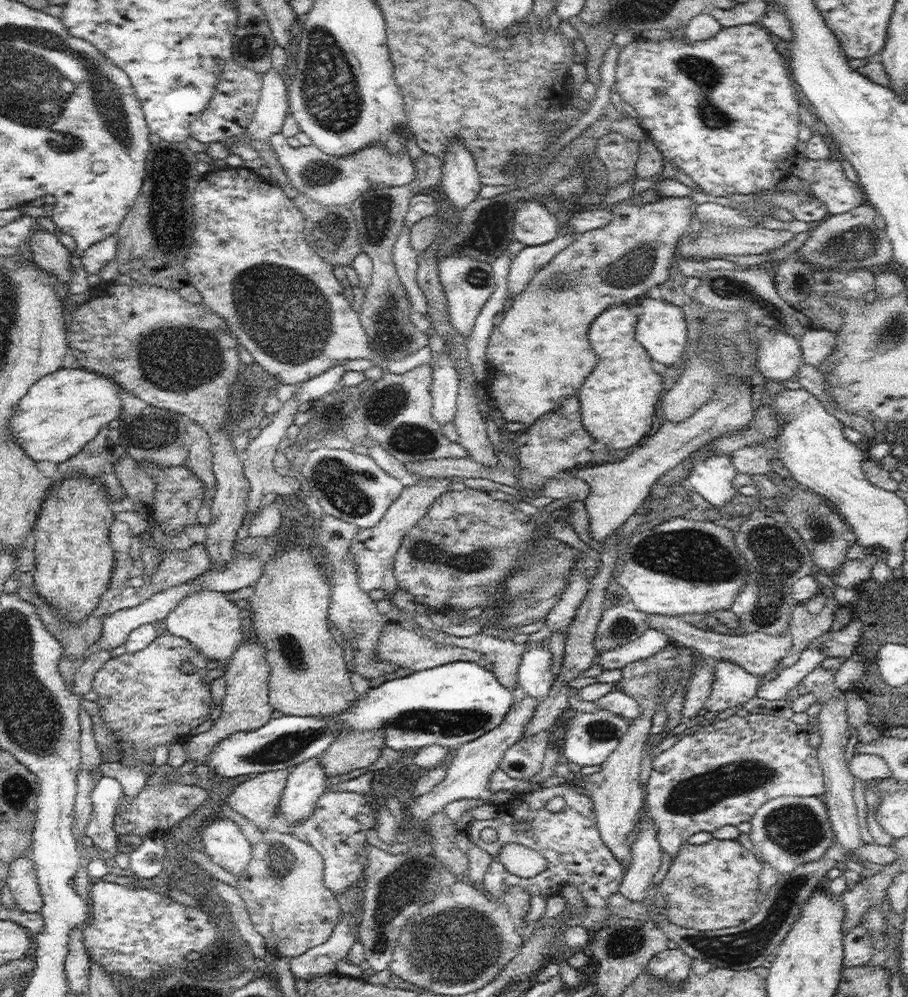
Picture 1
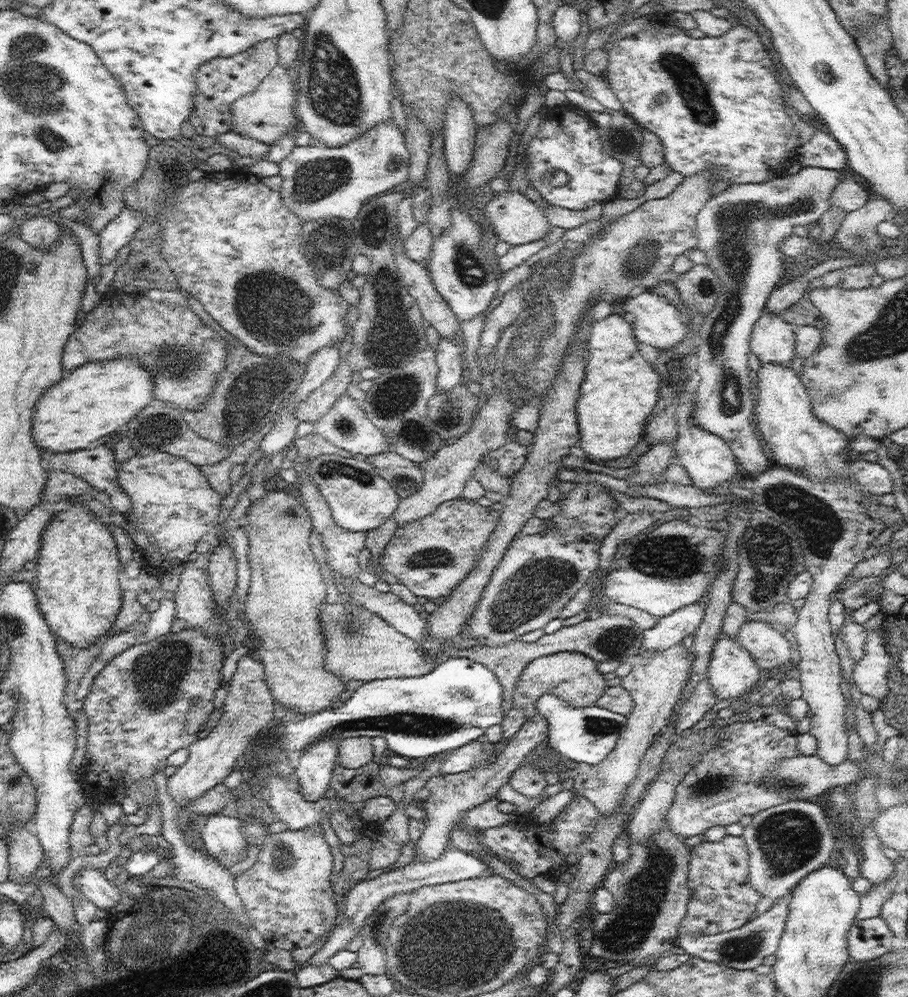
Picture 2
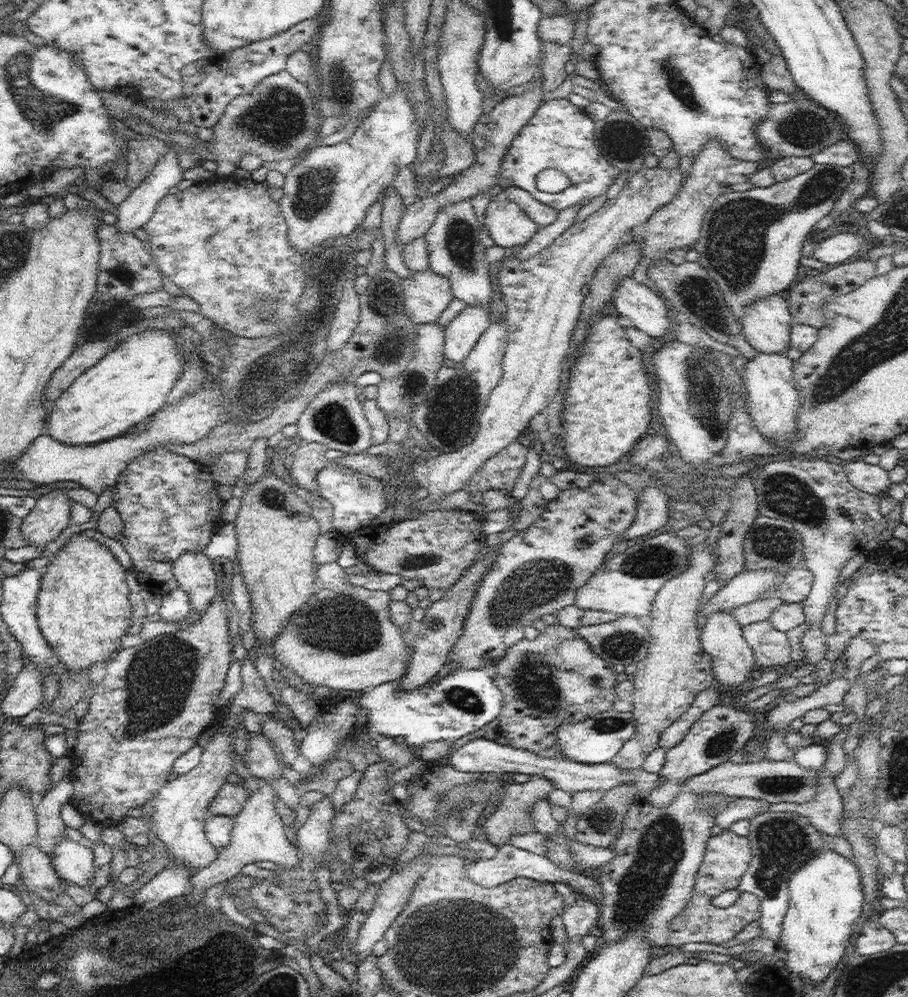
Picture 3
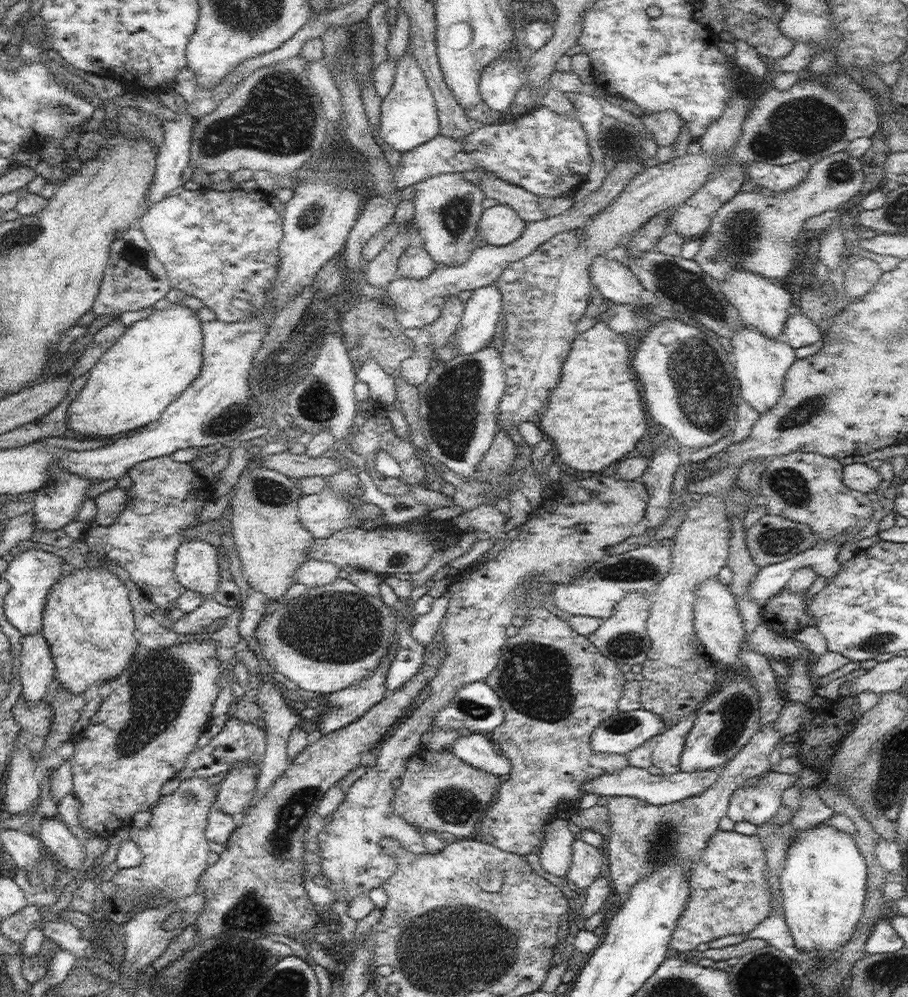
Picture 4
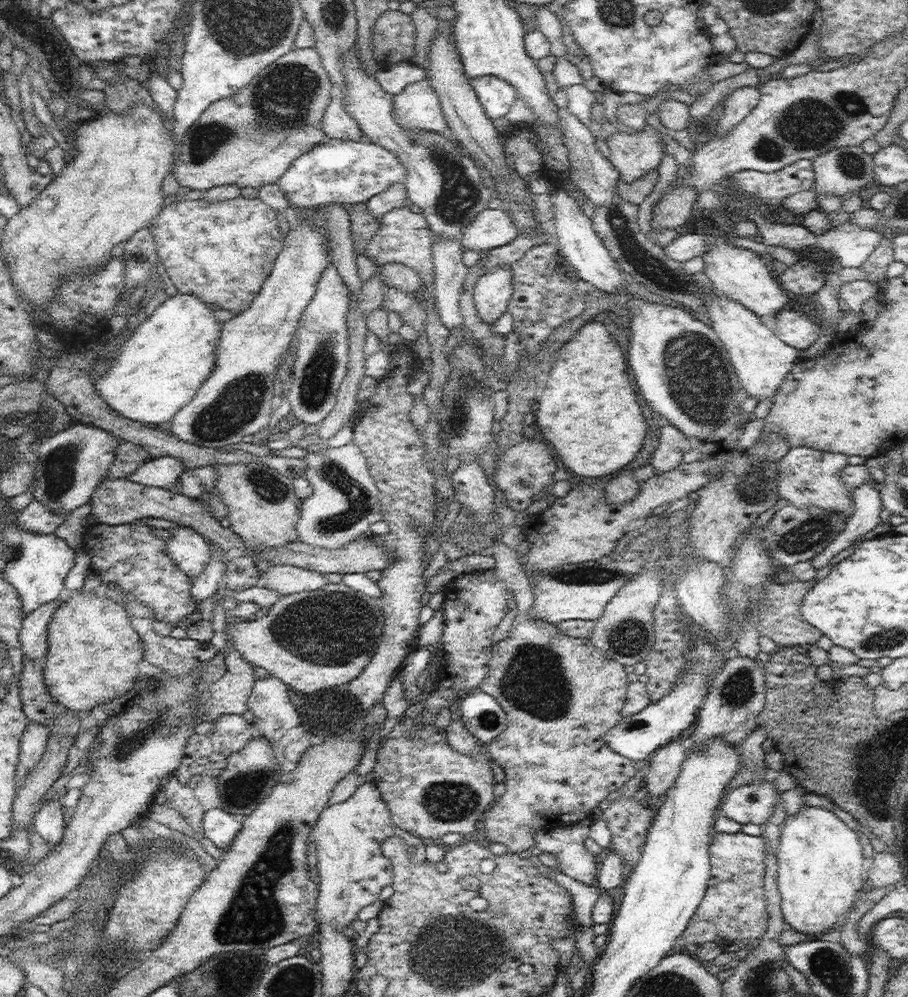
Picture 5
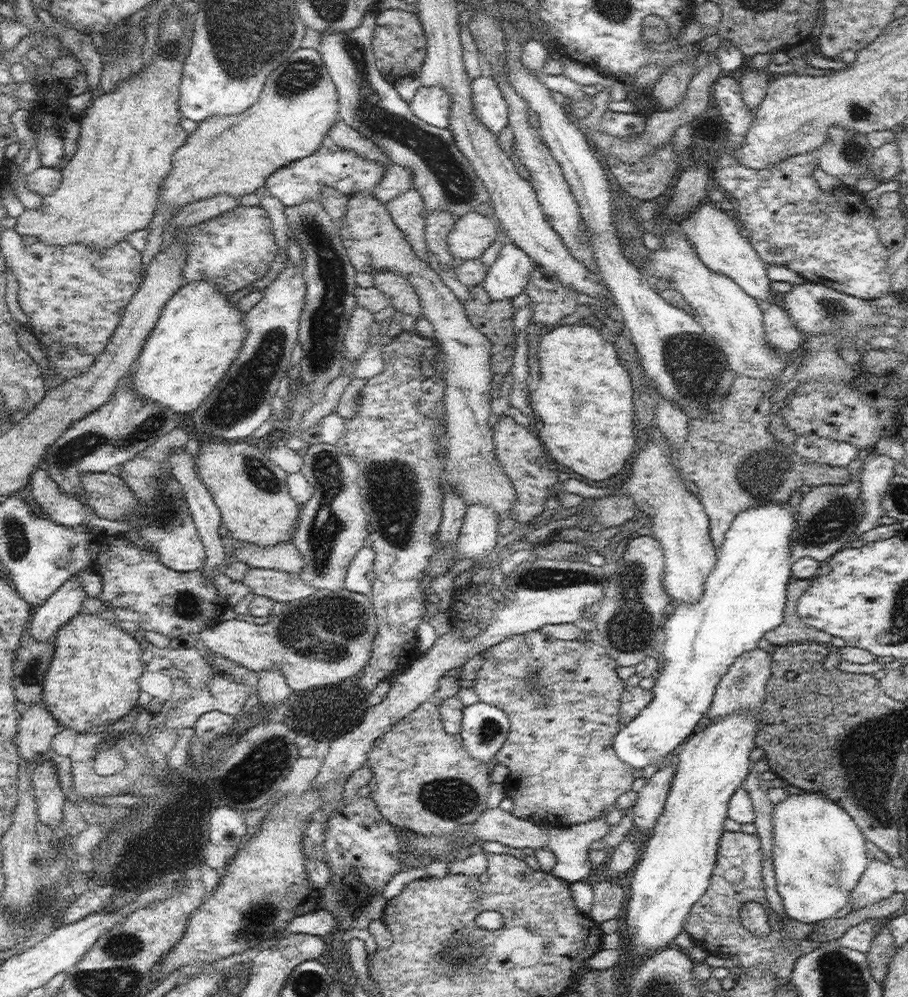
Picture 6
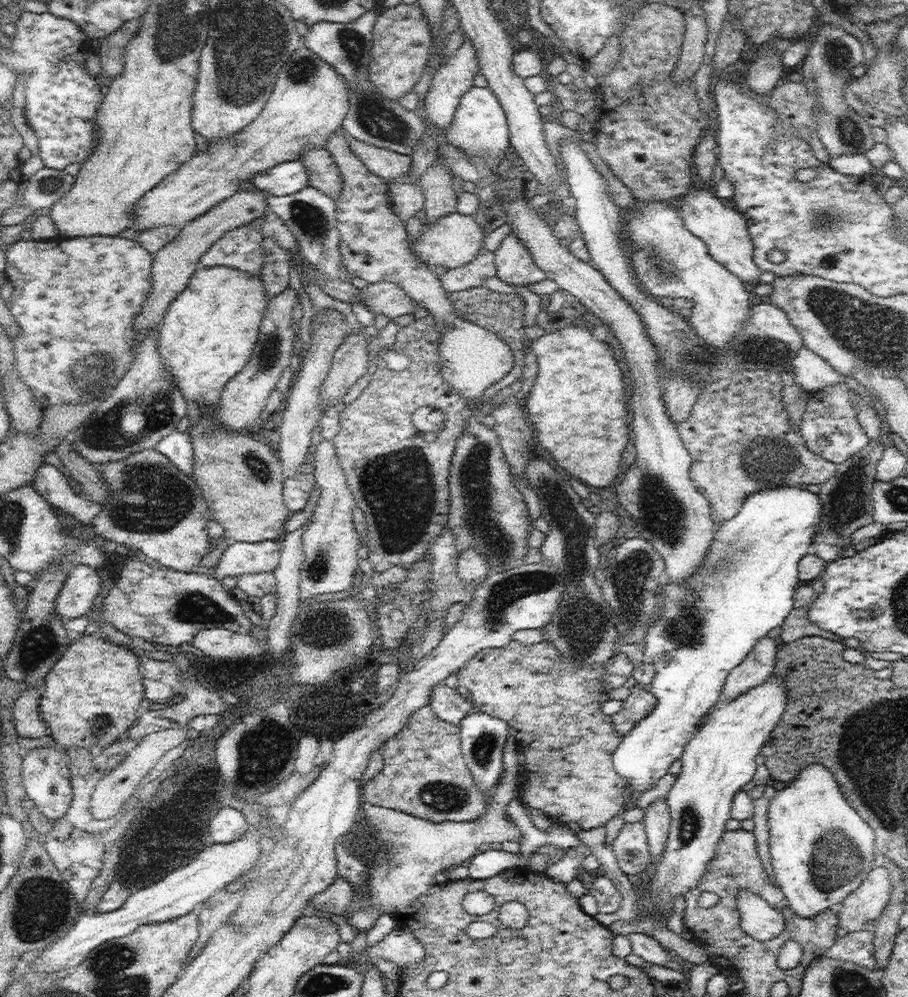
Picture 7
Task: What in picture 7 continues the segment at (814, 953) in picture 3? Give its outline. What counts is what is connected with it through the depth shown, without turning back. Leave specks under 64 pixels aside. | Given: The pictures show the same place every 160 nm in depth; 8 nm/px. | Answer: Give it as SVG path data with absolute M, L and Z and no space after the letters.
M810 764L798 778L777 791L768 808L769 851L775 883L785 894L789 907L800 916L810 918L823 910L837 909L841 902L868 877L875 866L875 832L842 796L838 782L822 764Z

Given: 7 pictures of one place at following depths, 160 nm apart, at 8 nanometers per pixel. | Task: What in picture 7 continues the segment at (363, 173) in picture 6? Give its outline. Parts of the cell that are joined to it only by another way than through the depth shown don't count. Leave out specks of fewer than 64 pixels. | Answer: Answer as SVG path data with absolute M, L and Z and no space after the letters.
M290 160L256 173L251 183L260 191L268 191L271 196L288 196L308 186L305 166L299 161Z

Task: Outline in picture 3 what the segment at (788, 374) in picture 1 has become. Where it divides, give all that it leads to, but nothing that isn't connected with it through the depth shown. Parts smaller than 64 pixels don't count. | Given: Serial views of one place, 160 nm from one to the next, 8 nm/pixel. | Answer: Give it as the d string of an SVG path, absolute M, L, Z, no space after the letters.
M785 294L750 303L742 316L742 335L756 351L784 353L789 348L792 318Z

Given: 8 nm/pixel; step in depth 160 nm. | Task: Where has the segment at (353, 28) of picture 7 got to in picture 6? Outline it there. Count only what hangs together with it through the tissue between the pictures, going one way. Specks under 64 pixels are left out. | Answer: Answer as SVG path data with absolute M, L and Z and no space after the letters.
M366 11L357 29L344 32L328 30L321 34L319 46L316 50L336 85L339 96L339 119L342 119L348 126L355 128L362 136L376 143L394 166L412 169L412 187L421 192L426 210L447 210L458 220L463 214L474 210L479 204L490 202L489 192L472 168L470 161L455 145L451 130L449 128L438 128L420 120L412 112L410 105L402 100L394 85L380 74L372 52L376 19L376 14Z

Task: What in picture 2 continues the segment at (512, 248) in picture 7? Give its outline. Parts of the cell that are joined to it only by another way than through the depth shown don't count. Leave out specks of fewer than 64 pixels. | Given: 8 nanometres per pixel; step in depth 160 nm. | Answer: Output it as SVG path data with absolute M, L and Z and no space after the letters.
M441 338L435 347L436 362L439 373L436 379L436 390L447 393L463 378L463 342Z

